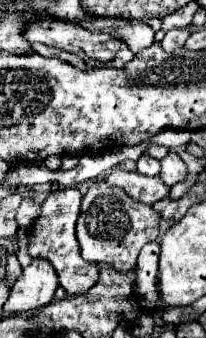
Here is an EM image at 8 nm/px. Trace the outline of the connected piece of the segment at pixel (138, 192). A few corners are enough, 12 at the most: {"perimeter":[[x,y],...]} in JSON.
{"perimeter":[[115,167],[103,181],[147,205],[167,195],[159,177]]}

